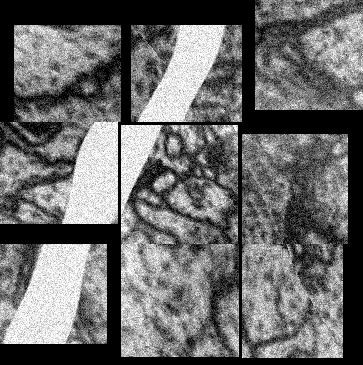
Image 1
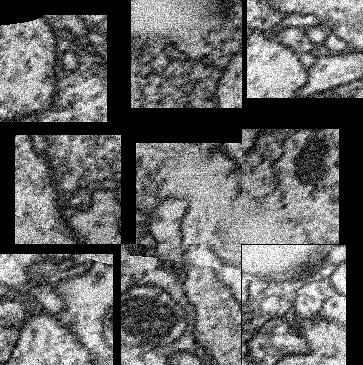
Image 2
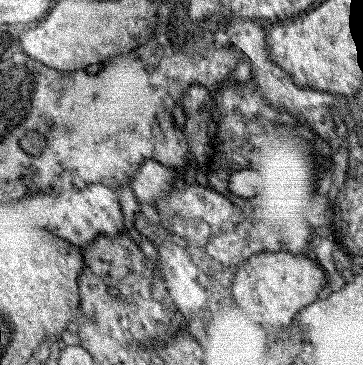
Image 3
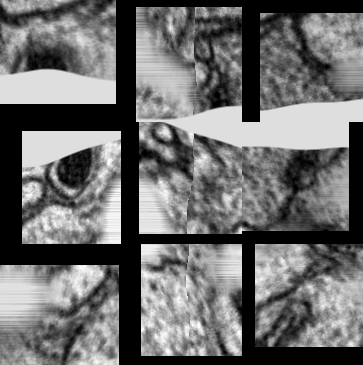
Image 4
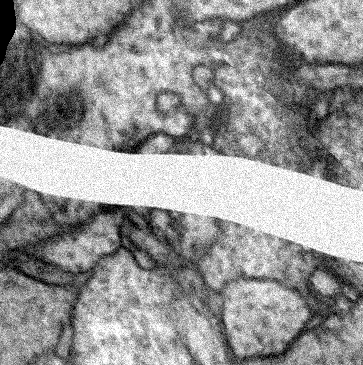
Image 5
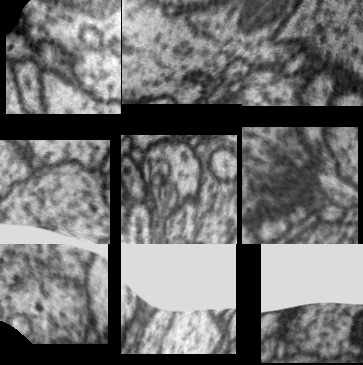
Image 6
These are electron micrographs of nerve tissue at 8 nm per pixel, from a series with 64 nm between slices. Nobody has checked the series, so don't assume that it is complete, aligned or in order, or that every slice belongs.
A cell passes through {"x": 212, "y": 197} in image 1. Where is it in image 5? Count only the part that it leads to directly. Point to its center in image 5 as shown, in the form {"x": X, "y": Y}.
{"x": 193, "y": 227}

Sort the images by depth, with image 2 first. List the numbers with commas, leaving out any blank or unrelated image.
2, 4, 1, 5, 6, 3

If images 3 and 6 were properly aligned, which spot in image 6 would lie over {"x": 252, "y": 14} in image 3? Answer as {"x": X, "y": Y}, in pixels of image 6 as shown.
{"x": 341, "y": 58}

